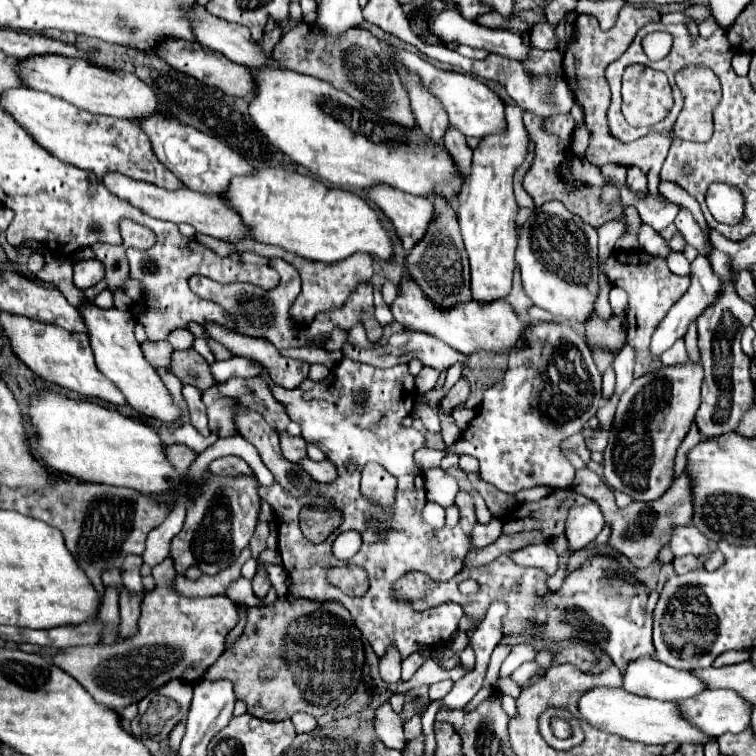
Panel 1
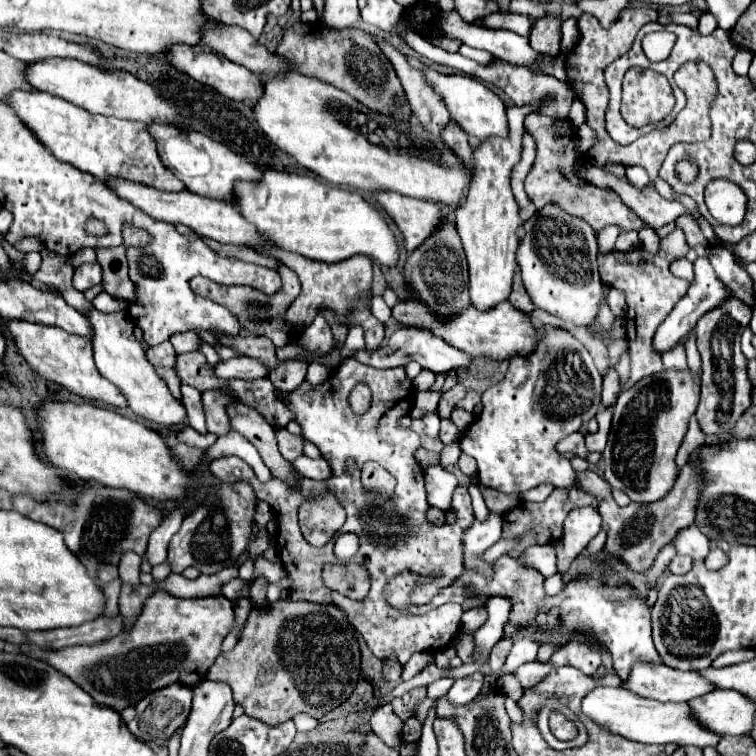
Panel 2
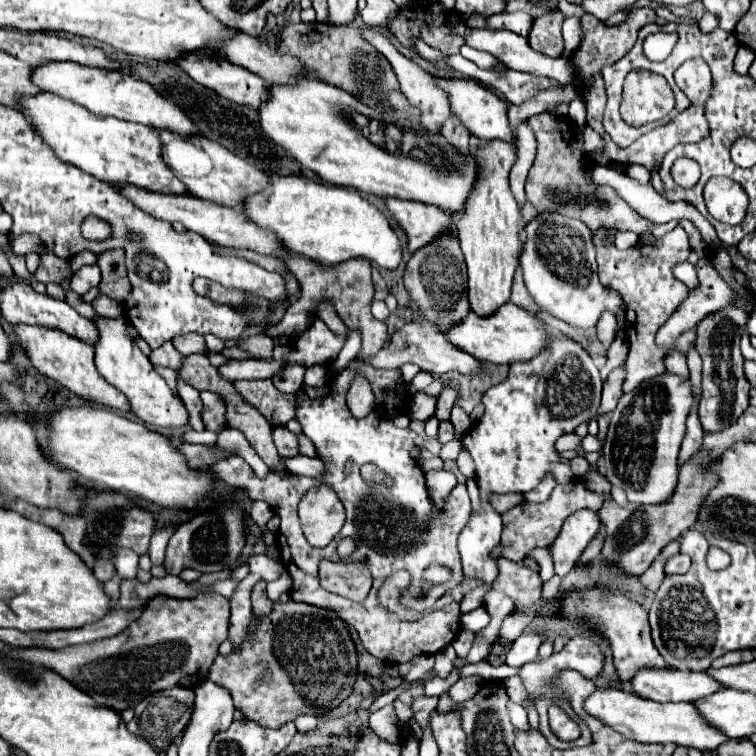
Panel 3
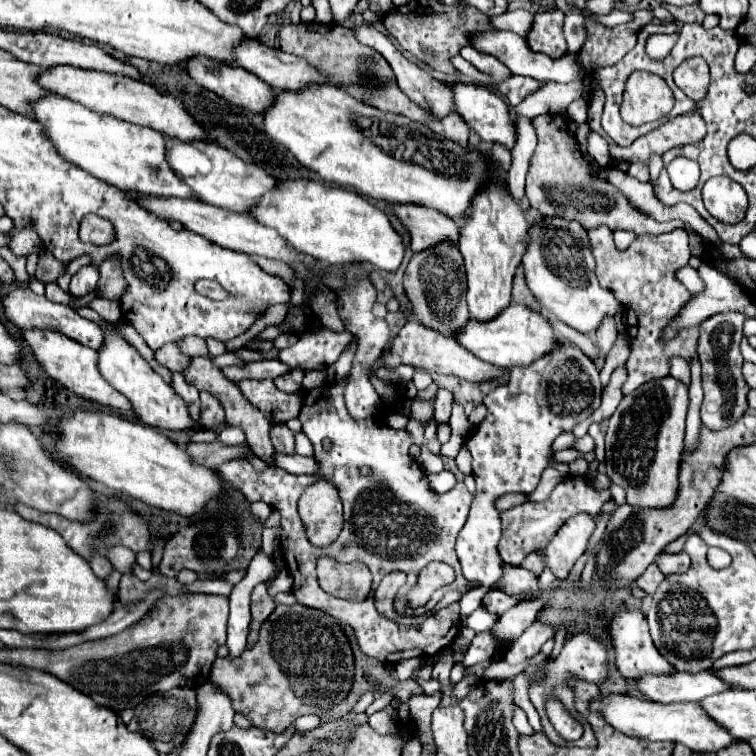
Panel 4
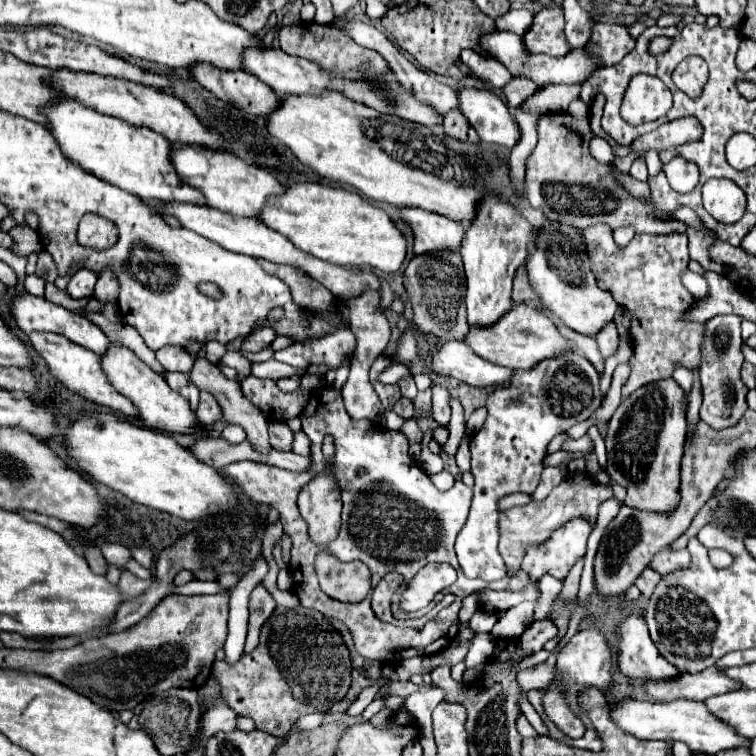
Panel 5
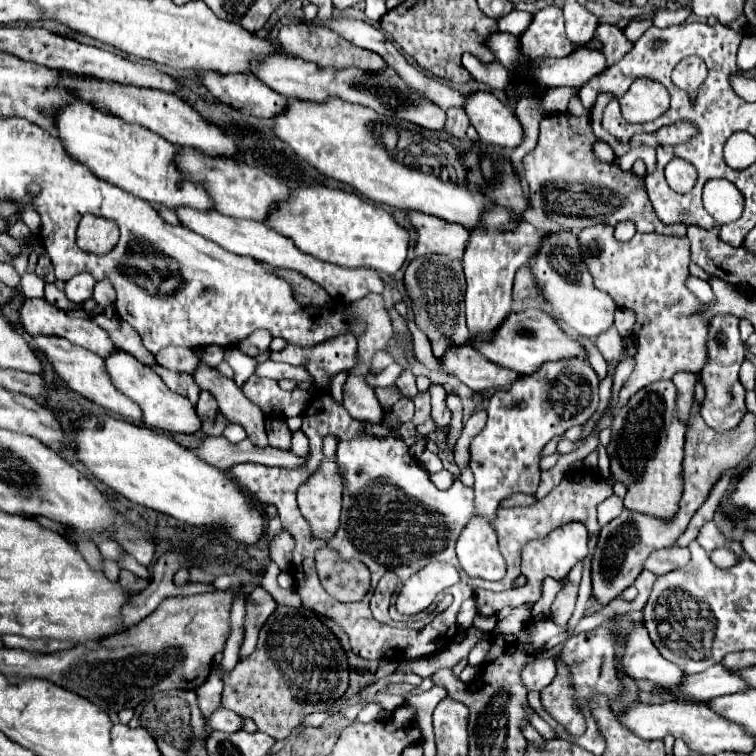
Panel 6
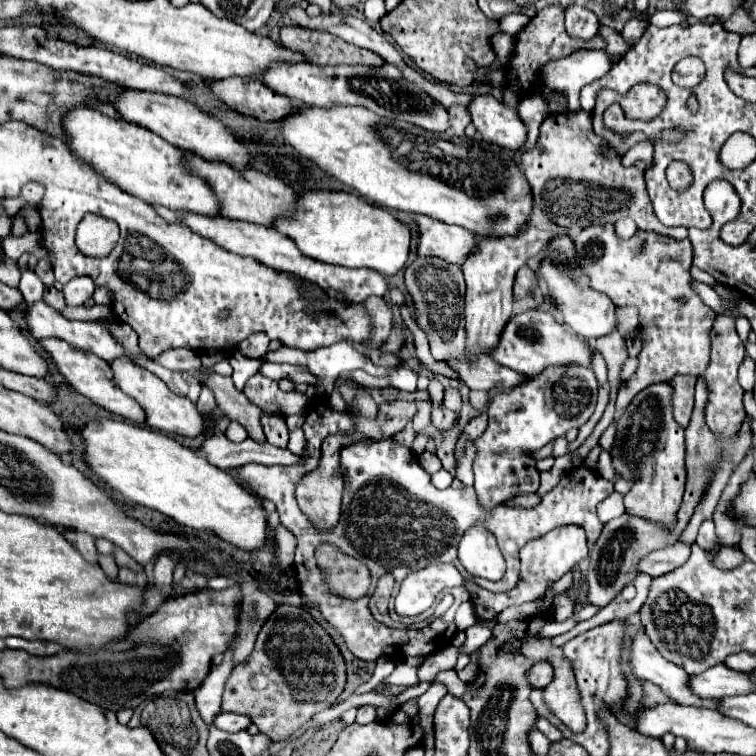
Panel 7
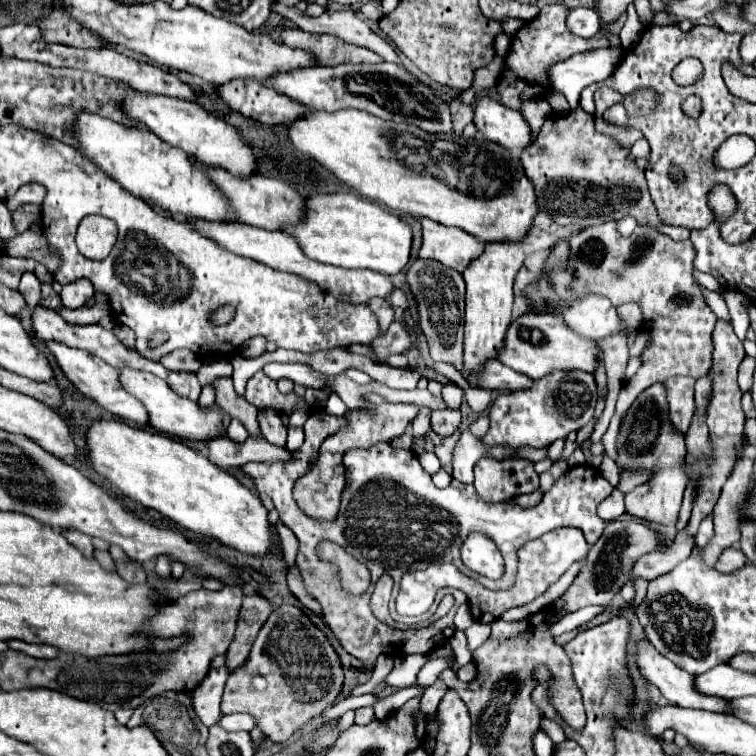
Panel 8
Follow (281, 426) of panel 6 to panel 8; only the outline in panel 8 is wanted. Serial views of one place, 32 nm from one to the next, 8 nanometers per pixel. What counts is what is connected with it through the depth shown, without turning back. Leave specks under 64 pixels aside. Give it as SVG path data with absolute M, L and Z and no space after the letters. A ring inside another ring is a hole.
M260 410L260 430L262 436L274 444L274 446L286 446L286 426L282 424L282 418L276 412Z

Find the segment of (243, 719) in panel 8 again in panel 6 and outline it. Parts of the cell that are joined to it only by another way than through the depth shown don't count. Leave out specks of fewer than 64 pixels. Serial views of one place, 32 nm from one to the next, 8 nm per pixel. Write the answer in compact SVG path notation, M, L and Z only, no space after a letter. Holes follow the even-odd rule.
M222 704L206 718L206 730L208 730L208 734L214 732L214 730L236 732L236 730L240 730L240 726L242 726L242 718L236 712L224 708Z

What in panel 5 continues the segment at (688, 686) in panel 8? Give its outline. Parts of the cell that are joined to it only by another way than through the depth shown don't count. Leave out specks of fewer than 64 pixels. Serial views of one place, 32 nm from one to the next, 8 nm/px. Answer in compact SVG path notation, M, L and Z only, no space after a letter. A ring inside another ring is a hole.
M628 614L616 628L618 636L618 668L632 680L642 678L674 678L678 668L672 666L650 640L644 616Z

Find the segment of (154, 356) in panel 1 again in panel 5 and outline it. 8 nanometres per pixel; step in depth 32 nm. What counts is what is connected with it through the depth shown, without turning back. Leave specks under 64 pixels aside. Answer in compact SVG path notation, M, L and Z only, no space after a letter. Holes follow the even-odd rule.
M164 346L156 352L156 360L168 372L190 372L194 358L180 346Z

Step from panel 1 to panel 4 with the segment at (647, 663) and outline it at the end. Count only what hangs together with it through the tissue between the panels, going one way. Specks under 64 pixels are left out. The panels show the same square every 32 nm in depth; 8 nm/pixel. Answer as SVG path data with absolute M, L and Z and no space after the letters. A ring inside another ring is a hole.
M676 670L670 674L642 674L636 678L636 688L654 702L698 702L704 696L726 690L728 686L712 676L710 670L698 674Z

